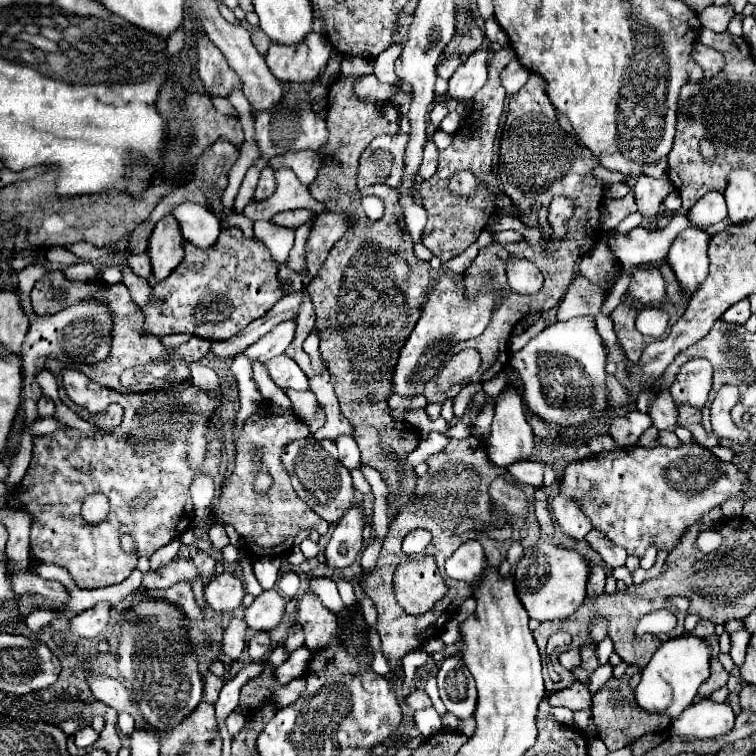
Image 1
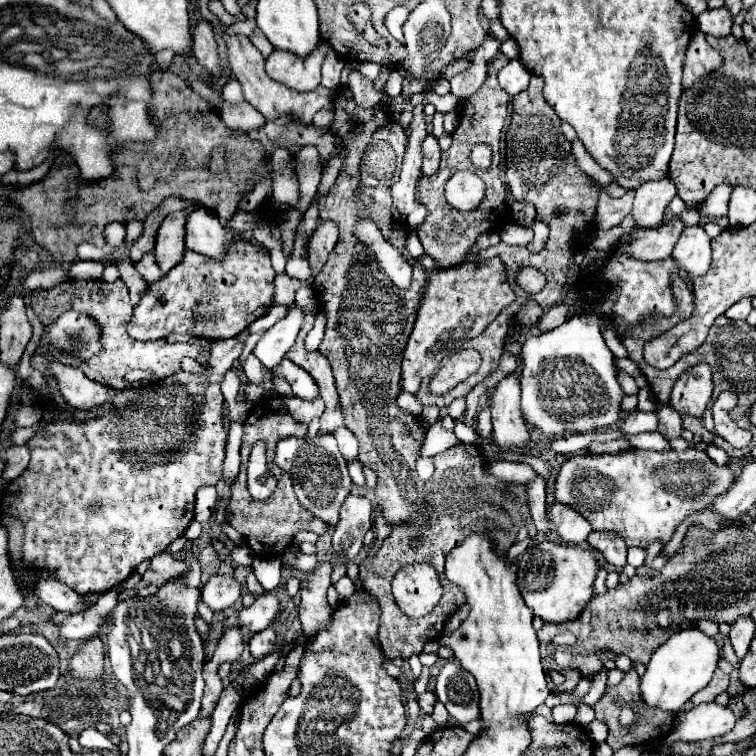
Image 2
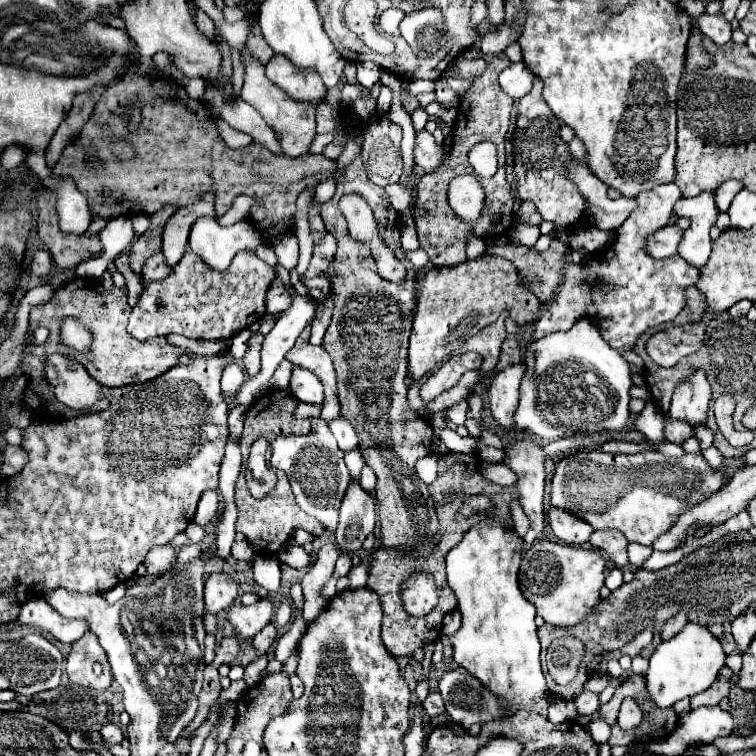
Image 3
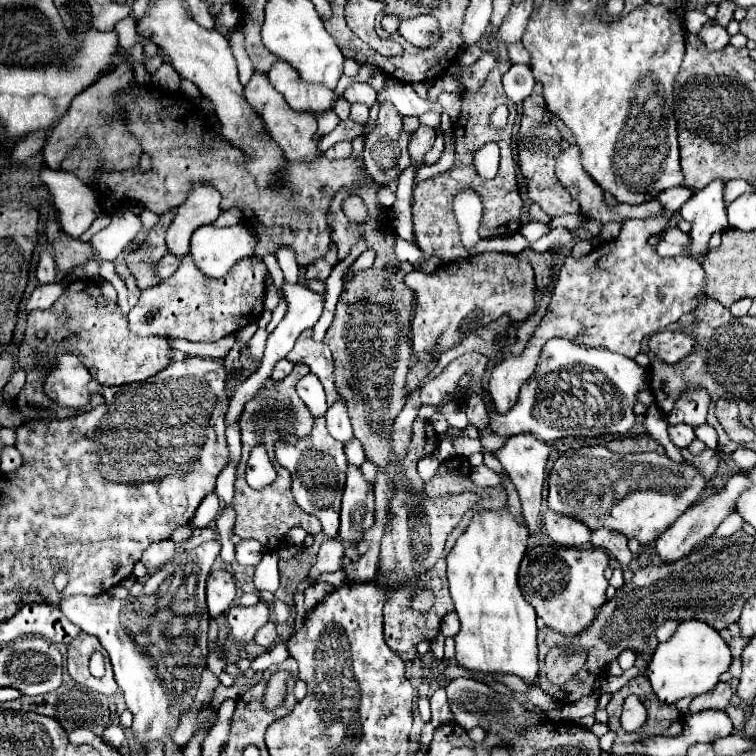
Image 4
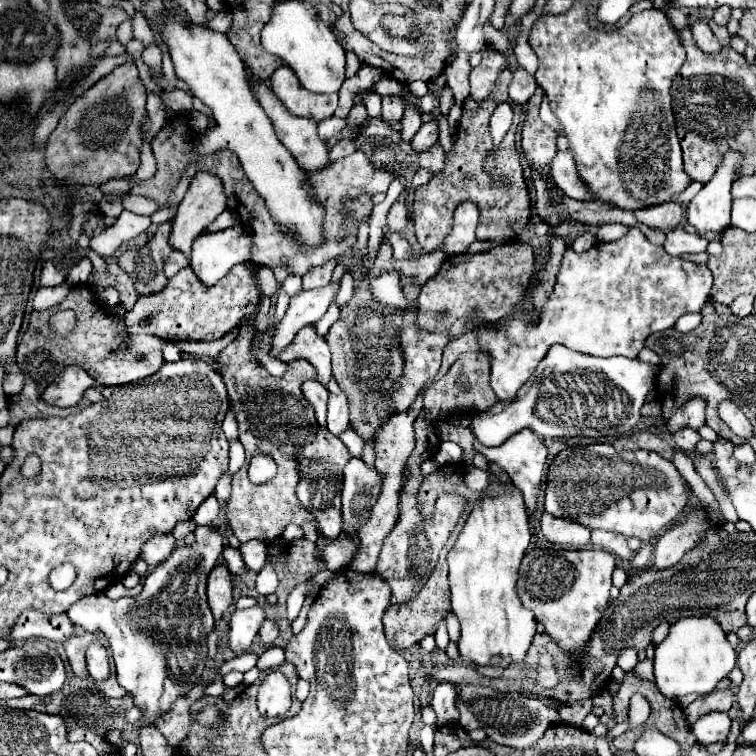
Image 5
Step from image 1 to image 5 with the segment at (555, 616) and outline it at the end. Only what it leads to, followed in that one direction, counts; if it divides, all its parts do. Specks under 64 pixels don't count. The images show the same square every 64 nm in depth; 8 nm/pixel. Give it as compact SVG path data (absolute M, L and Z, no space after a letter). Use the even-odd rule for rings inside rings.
M530 548L518 572L518 594L526 608L530 608L546 632L568 652L580 654L588 636L592 636L608 600L612 588L612 572L616 558L610 552L598 548L564 550L564 548Z

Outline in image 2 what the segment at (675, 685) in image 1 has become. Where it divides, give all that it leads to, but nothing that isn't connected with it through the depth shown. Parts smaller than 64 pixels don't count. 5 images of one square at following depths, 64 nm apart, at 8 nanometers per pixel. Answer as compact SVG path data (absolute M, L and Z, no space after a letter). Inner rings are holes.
M680 630L670 636L650 658L644 676L640 678L640 694L642 700L650 708L660 708L668 712L680 712L680 708L698 692L702 690L720 660L720 648L716 646L714 638L702 634L700 630Z

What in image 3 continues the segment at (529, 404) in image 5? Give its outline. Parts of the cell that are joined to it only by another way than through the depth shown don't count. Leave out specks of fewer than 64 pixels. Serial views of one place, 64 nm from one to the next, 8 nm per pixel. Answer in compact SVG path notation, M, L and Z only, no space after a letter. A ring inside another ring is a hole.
M580 318L566 332L552 332L528 342L524 350L526 374L520 384L516 426L552 442L562 436L590 432L620 432L630 420L630 366L600 336L594 318Z

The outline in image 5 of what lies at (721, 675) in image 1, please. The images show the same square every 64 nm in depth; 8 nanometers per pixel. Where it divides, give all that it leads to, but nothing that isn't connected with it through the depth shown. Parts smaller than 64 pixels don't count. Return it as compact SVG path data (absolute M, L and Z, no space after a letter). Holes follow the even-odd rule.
M726 688L726 690L712 690L704 698L694 700L684 710L684 714L686 714L688 724L694 724L706 712L728 712L732 708L732 704L734 704L734 692L730 688Z

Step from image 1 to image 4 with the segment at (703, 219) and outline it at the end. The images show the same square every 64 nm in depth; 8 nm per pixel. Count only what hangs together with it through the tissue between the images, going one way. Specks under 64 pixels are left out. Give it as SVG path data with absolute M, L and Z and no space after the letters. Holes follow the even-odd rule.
M730 180L730 182L726 182L726 186L724 186L724 204L728 206L730 202L734 202L744 192L754 192L754 188L746 180Z

